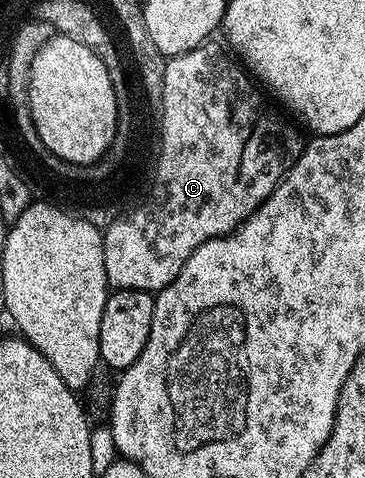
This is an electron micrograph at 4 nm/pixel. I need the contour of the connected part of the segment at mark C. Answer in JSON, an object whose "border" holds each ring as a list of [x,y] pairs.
{"border":[[[201,45],[181,55],[171,56],[167,60],[165,65],[165,111],[167,111],[167,118],[164,119],[164,156],[161,159],[159,183],[156,184],[155,191],[150,195],[152,204],[149,207],[133,206],[127,213],[120,215],[111,224],[105,226],[102,231],[106,277],[113,288],[122,291],[150,291],[155,293],[161,291],[166,285],[170,285],[170,281],[174,281],[174,277],[178,277],[178,273],[182,273],[182,265],[186,265],[190,253],[194,253],[194,249],[198,249],[198,245],[228,235],[263,205],[266,197],[270,197],[270,193],[274,193],[276,186],[284,180],[285,173],[292,168],[294,161],[301,153],[302,138],[300,139],[299,133],[295,131],[297,128],[287,118],[284,118],[285,120],[275,119],[268,112],[268,107],[264,104],[263,97],[260,96],[261,88],[254,82],[253,76],[227,50],[224,50],[225,52],[219,51],[218,48],[212,46]]]}

